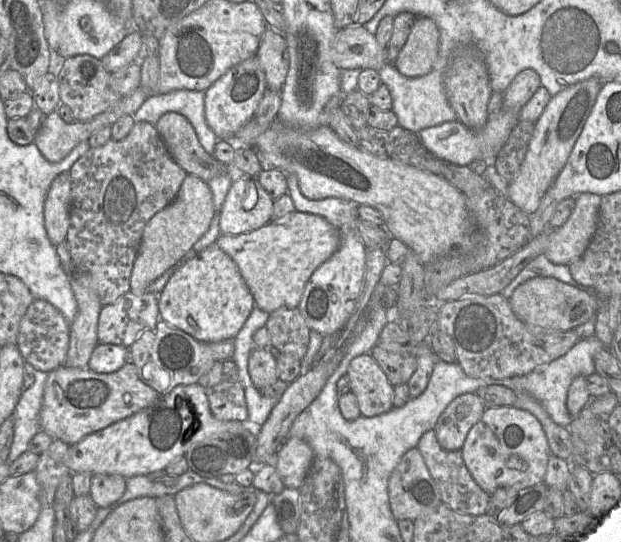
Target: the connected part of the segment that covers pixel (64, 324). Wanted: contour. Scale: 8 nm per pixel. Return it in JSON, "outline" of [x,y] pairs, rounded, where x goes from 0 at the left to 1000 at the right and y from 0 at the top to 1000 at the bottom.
{"outline":[[[55,552],[32,592],[27,622],[27,638],[40,668],[74,688],[103,673],[113,631],[113,601],[101,579],[82,559]]]}

